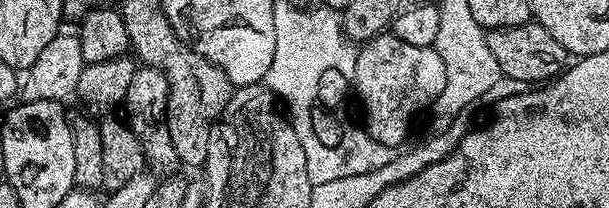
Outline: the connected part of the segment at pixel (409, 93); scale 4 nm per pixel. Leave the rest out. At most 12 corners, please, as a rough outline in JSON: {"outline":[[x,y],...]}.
{"outline":[[382,33],[351,83],[365,130],[395,149],[449,82],[436,47]]}

